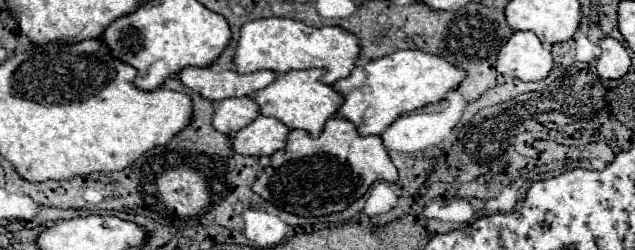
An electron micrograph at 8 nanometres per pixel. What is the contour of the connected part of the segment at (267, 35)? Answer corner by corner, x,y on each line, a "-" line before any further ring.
261,18
247,22
241,28
241,38
235,52
237,72
257,72
257,70
305,70
305,68
325,68
327,74
321,78
325,84
335,84
347,78
359,60
359,38
339,26
313,28
291,18

